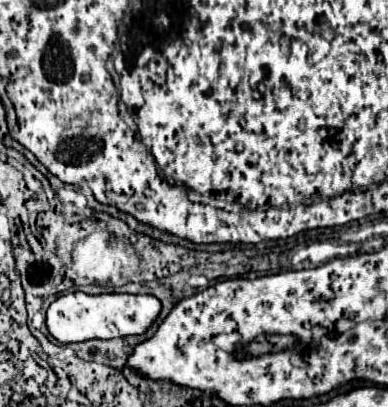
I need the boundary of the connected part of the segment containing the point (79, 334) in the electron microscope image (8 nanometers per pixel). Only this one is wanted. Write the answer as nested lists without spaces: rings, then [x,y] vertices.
[[[65,293],[47,309],[47,329],[61,343],[77,343],[89,339],[117,339],[127,335],[143,335],[161,313],[161,303],[153,295],[127,293]]]

